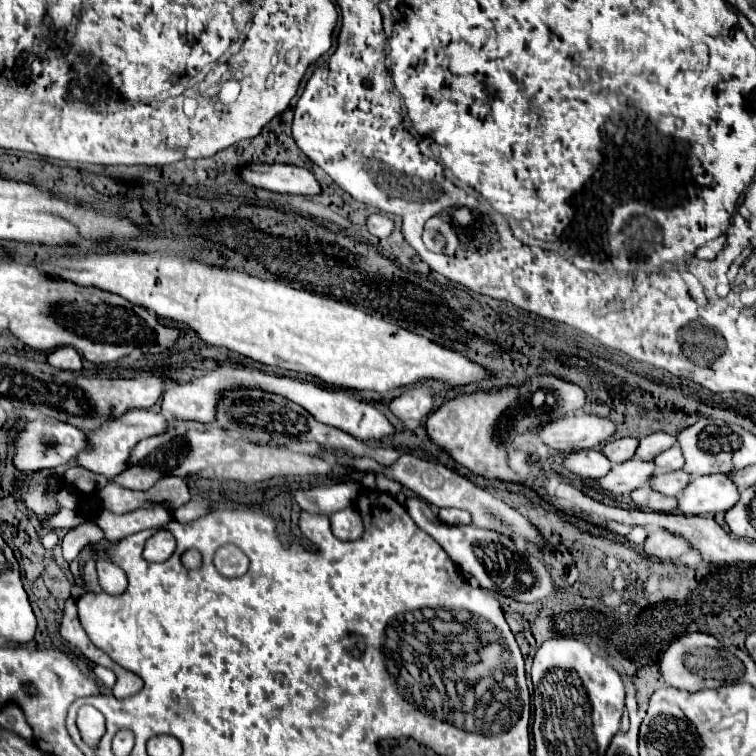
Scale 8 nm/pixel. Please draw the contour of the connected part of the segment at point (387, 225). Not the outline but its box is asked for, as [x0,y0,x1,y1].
[368,213,394,237]

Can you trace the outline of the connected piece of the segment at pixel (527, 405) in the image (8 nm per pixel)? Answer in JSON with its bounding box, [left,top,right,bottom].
[426,373,586,481]

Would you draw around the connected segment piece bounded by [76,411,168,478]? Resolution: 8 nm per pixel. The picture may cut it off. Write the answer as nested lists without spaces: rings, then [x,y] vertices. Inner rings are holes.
[[[128,411],[116,419],[108,419],[104,421],[98,429],[94,431],[84,431],[86,439],[88,439],[88,449],[80,451],[76,455],[76,463],[92,473],[104,475],[107,478],[113,478],[120,471],[126,469],[128,465],[128,457],[132,453],[132,449],[136,447],[136,441],[142,441],[150,435],[156,435],[160,431],[164,431],[168,427],[168,419],[164,415],[152,413],[152,411]]]

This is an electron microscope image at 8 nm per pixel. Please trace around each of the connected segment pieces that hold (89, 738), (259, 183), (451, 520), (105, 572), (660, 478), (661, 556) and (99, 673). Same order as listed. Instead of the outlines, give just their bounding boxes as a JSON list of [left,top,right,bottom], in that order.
[[78,707,104,747],[242,163,322,197],[438,509,472,525],[96,559,126,593],[652,469,690,497],[644,529,694,561],[94,665,116,689]]

